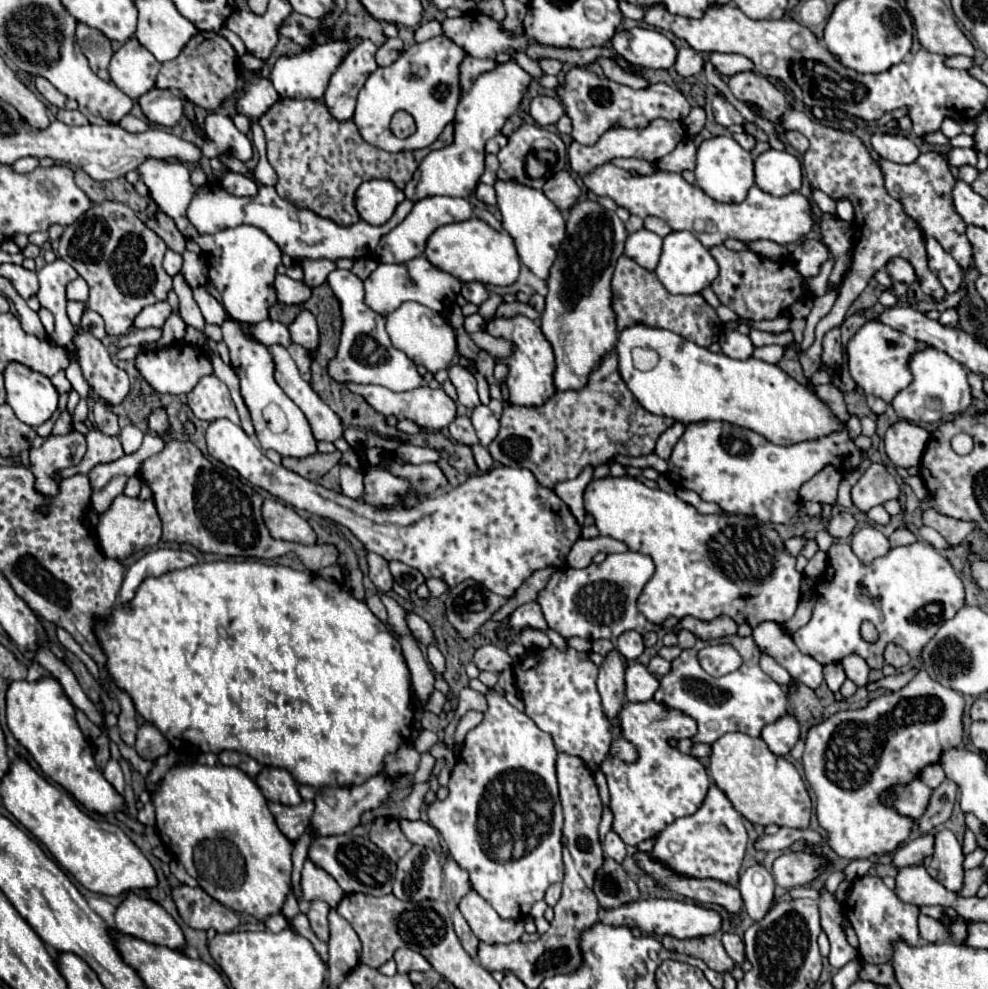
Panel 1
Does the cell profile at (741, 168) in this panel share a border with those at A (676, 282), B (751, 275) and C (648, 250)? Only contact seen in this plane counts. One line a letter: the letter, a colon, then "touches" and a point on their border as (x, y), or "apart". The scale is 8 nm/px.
A: apart
B: apart
C: apart

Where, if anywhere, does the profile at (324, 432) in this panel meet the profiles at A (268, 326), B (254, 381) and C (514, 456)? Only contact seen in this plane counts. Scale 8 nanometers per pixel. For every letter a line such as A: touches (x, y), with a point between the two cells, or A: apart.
A: touches (279, 344)
B: touches (289, 396)
C: apart

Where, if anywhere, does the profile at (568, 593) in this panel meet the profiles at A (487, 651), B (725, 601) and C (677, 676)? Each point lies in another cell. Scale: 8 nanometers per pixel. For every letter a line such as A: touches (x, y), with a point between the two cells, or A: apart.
A: apart
B: touches (643, 589)
C: apart

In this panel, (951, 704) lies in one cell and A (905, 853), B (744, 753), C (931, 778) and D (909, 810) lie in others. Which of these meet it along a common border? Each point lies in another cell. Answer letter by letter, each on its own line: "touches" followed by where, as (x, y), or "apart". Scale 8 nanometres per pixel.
A: touches (901, 843)
B: touches (804, 778)
C: touches (925, 766)
D: touches (893, 808)

